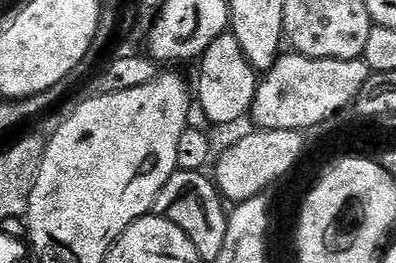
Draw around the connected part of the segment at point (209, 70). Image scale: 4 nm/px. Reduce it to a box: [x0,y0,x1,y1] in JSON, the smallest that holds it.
[198,32,259,125]

